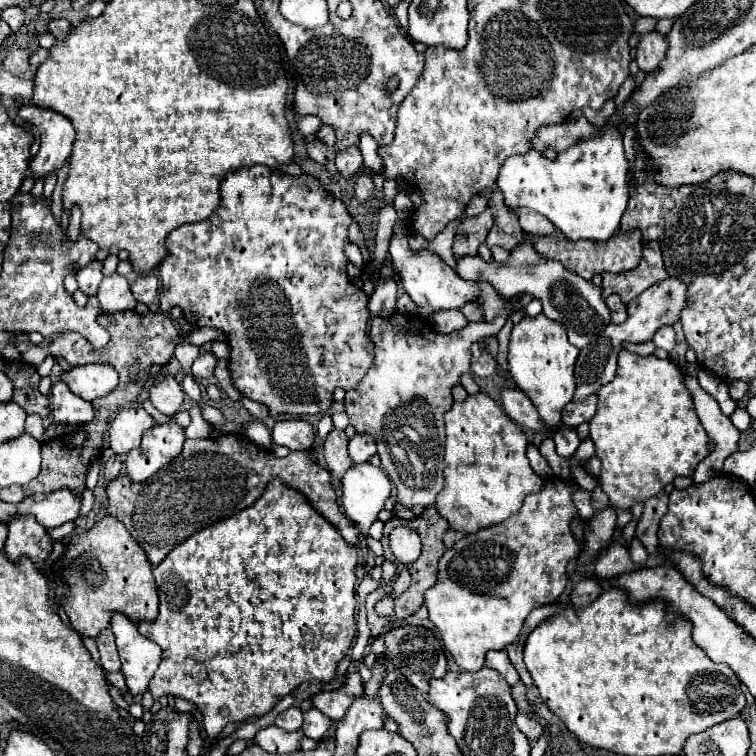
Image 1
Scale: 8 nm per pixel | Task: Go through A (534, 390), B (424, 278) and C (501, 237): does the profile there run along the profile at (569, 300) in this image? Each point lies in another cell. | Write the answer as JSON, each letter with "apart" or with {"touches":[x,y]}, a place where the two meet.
{"A":{"touches":[564,327]},"B":{"touches":[463,277]},"C":{"touches":[516,245]}}

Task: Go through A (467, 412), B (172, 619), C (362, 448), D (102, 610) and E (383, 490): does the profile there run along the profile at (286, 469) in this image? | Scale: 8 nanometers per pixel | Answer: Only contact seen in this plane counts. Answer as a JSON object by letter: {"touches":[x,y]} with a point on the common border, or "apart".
{"A":"apart","B":{"touches":[254,502]},"C":"apart","D":{"touches":[132,537]},"E":{"touches":[350,519]}}

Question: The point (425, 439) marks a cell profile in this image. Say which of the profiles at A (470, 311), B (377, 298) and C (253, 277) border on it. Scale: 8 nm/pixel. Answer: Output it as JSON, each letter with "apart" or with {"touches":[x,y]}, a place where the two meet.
{"A":{"touches":[475,321]},"B":{"touches":[383,316]},"C":{"touches":[373,356]}}

